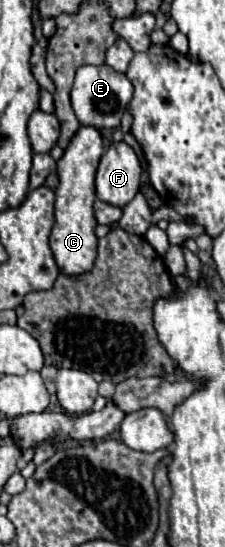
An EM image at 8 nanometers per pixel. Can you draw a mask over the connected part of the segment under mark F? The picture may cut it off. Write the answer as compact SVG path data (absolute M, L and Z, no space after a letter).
M112 142L100 158L96 174L96 196L112 206L126 206L140 190L140 162L132 146Z

